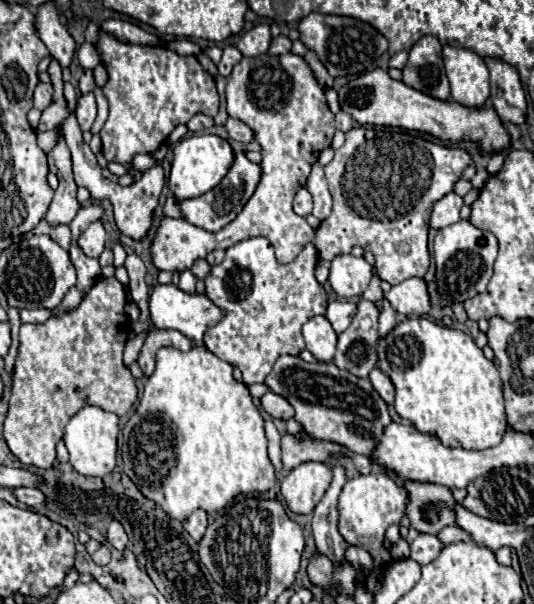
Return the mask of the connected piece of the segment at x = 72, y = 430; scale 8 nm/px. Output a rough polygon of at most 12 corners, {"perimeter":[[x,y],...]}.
{"perimeter":[[96,406],[64,430],[70,464],[84,476],[116,466],[118,416]]}

